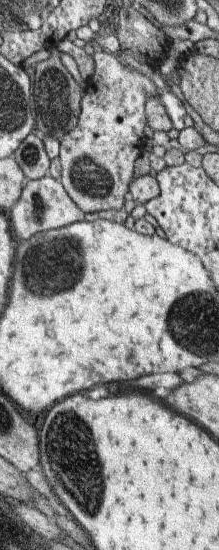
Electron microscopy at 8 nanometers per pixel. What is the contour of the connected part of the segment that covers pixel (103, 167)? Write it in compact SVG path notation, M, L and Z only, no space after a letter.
M97 48L92 59L95 70L92 77L86 80L78 123L61 139L62 149L59 151L62 166L61 182L68 195L88 213L124 207L128 185L134 175L135 161L140 157L142 147L146 145L144 129L146 129L147 113L144 113L144 103L160 93L147 76L126 65L118 55Z

